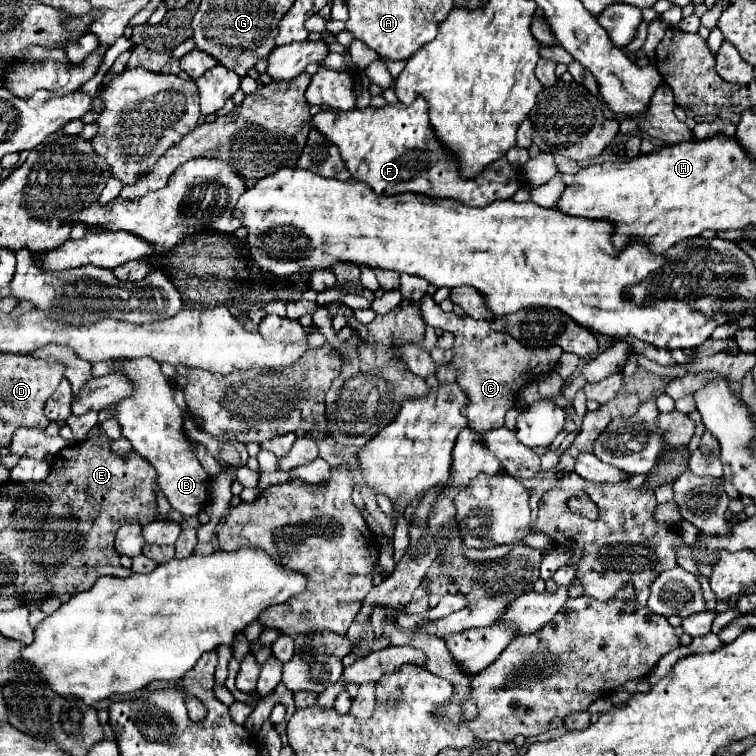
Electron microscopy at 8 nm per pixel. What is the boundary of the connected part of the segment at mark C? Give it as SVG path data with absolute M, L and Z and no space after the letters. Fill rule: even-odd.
M429 294L423 296L421 300L421 318L425 320L427 326L441 328L443 332L451 332L455 336L453 344L455 356L451 364L457 372L457 382L461 384L469 400L467 406L463 408L463 414L469 418L469 428L473 428L475 432L501 428L505 412L515 406L517 392L525 384L539 382L549 372L553 372L563 352L557 346L547 350L531 350L527 346L521 346L509 334L491 330L485 320L473 320L471 316L459 318L455 312L445 314Z

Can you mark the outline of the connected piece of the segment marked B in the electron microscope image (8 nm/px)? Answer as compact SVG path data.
M151 358L115 360L115 374L121 374L133 386L133 394L111 406L123 438L133 446L133 452L145 458L157 470L159 490L169 504L185 516L195 516L209 500L209 476L193 456L189 440L183 432L183 412L173 402L173 382L163 376L159 362Z

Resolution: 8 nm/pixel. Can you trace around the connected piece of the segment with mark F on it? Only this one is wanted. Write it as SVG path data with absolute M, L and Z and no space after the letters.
M417 98L411 106L395 104L377 110L321 110L313 116L313 128L339 148L351 178L357 182L365 182L379 196L397 196L411 192L437 200L457 200L465 206L483 208L497 200L509 200L521 188L521 172L511 166L505 156L495 164L489 164L477 178L463 180L455 168L455 158L439 140L435 140L427 112L429 108L423 98Z

